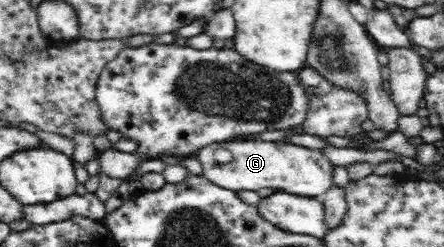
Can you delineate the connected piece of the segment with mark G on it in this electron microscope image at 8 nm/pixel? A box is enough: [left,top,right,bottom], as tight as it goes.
[194,138,335,198]

